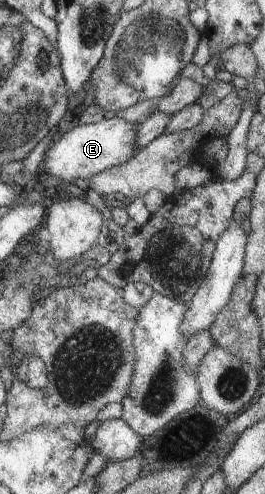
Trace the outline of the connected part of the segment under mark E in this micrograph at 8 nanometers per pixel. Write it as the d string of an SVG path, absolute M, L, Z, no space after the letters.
M114 115L94 124L77 125L68 133L58 135L46 150L42 173L61 179L63 185L69 185L73 179L90 180L106 169L127 163L139 151L136 146L138 135L139 125Z

